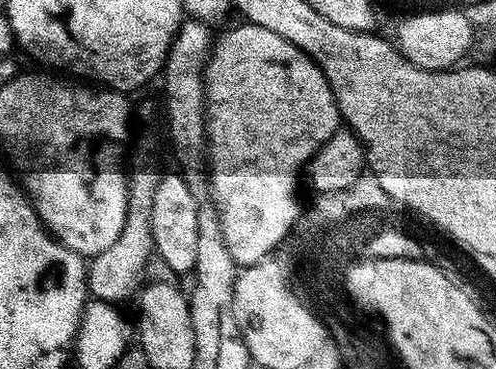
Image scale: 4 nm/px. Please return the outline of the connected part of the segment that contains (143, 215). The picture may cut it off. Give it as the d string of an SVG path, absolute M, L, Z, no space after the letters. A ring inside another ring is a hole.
M139 167L127 175L127 212L121 234L118 235L117 241L113 241L113 245L109 245L109 249L90 256L87 263L87 290L102 303L123 305L126 299L134 300L144 282L143 270L155 250L153 197L157 193L160 174L160 168Z

